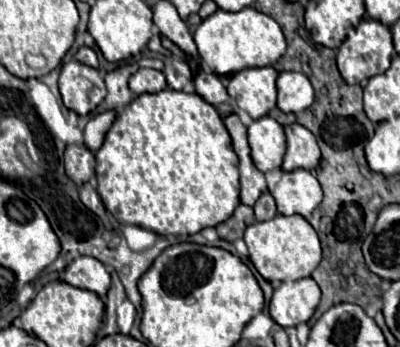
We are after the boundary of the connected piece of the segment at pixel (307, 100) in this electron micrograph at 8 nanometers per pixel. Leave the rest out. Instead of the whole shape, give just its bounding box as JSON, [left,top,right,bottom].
[276,71,314,113]

